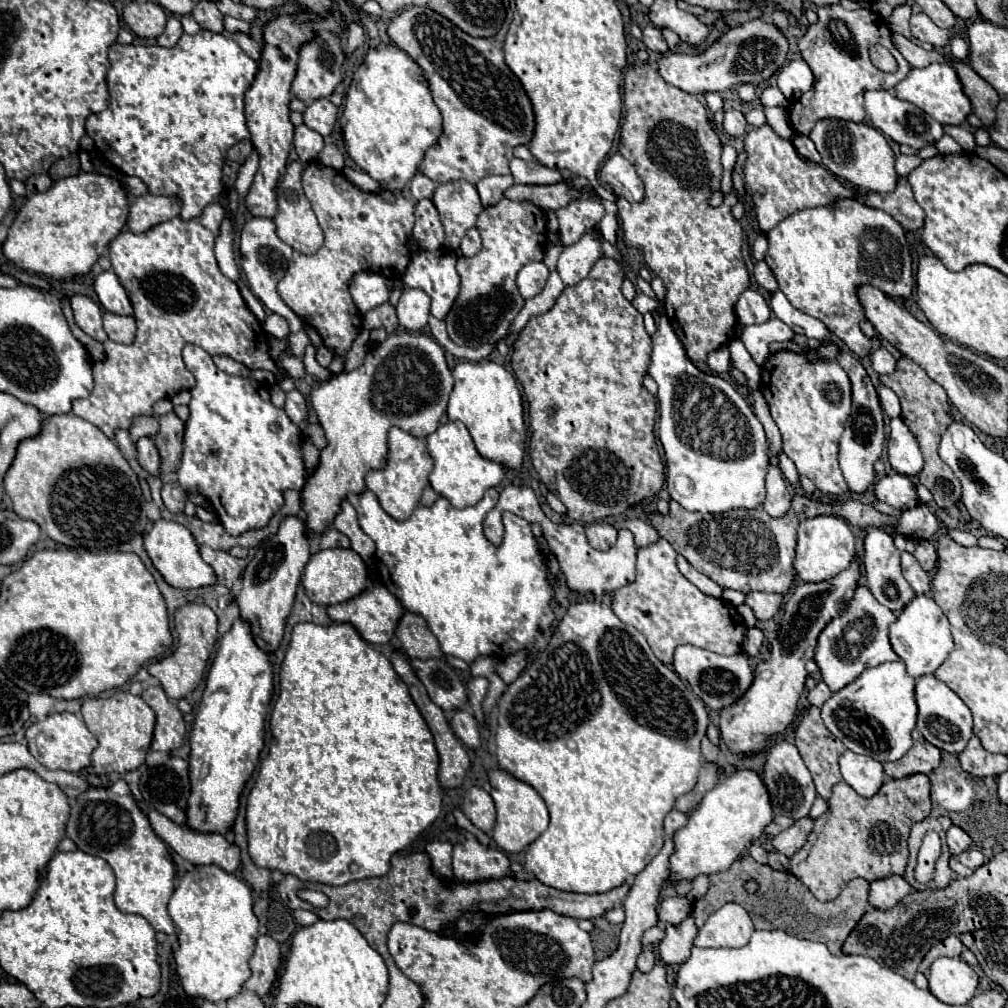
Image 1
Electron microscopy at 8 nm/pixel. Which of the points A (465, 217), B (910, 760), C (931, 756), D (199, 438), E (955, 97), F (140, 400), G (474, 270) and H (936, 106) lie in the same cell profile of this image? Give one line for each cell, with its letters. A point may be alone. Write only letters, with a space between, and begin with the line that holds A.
A
B C
D
E H
F
G

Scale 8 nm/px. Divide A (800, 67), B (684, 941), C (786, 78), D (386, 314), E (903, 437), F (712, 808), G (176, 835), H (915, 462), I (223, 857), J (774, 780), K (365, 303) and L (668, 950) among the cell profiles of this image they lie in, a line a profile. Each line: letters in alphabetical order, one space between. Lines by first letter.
A C
B L
D
E H
F
G I
J
K

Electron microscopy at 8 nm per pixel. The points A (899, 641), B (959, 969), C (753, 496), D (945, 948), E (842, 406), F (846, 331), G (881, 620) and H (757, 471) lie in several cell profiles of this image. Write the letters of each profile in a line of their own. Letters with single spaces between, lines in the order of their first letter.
A
B
C H
D
E
F
G

